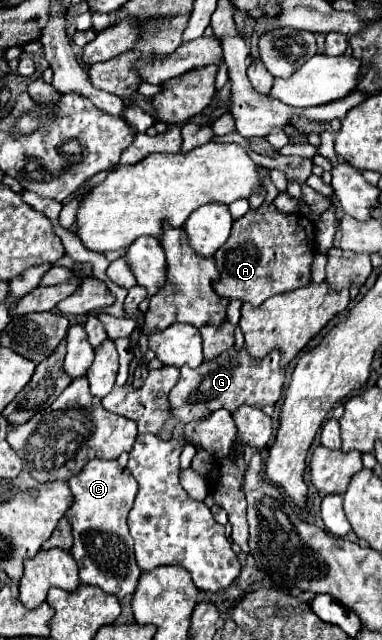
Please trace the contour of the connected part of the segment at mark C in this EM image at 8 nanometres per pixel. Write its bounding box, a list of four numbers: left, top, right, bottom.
[65,459,141,599]

